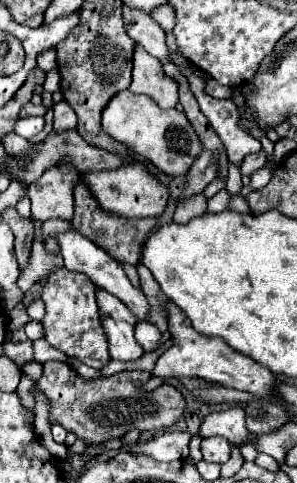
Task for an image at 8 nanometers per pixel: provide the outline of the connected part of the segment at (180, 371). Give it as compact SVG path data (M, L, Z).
M167 301L163 309L167 311L167 331L171 335L173 345L169 349L165 349L161 353L161 357L157 359L155 369L153 369L155 377L181 377L181 379L183 377L203 377L203 379L207 379L211 383L221 383L223 387L249 391L249 393L253 393L257 397L275 395L273 393L275 375L267 367L263 367L263 365L255 363L253 359L233 351L219 337L207 337L207 335L197 333L191 327L185 313L177 305L173 305L171 301Z

